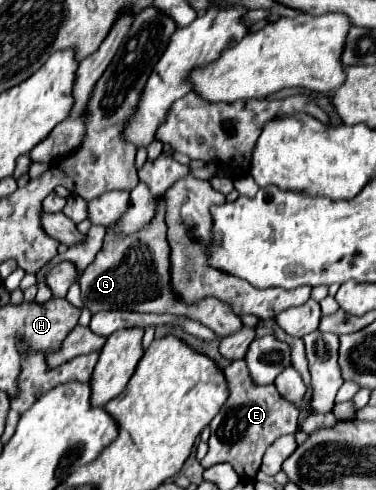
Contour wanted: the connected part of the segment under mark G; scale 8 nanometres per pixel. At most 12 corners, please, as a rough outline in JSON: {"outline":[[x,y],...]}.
{"outline":[[165,201],[139,233],[109,233],[79,277],[83,307],[187,315],[219,339],[243,323],[169,281]]}

